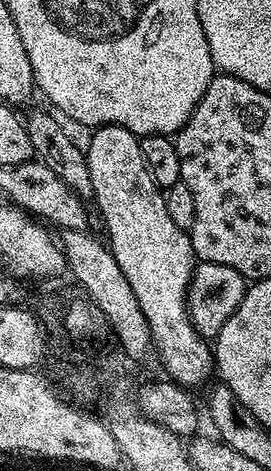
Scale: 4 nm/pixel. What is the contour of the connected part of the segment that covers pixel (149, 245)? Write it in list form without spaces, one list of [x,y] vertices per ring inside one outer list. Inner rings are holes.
[[[103,124],[92,129],[90,136],[93,137],[84,151],[94,186],[93,200],[105,219],[105,228],[109,231],[107,243],[115,262],[119,262],[123,278],[131,282],[131,290],[135,290],[135,298],[139,298],[139,310],[143,310],[143,318],[147,318],[156,355],[161,355],[161,364],[169,371],[170,381],[182,386],[201,384],[208,378],[209,372],[211,376],[215,361],[210,341],[198,334],[189,317],[189,283],[195,267],[193,243],[189,241],[189,233],[186,229],[175,226],[171,214],[167,214],[164,191],[151,178],[147,162],[143,162],[140,139],[135,133],[118,124]]]

